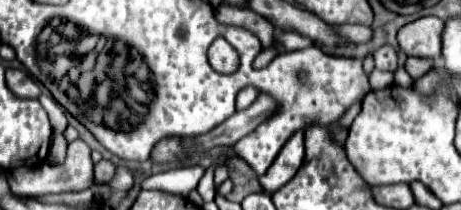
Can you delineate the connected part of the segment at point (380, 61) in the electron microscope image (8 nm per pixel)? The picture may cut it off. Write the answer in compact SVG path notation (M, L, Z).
M383 45L373 53L375 59L375 69L379 71L395 71L397 69L397 53L391 45Z

